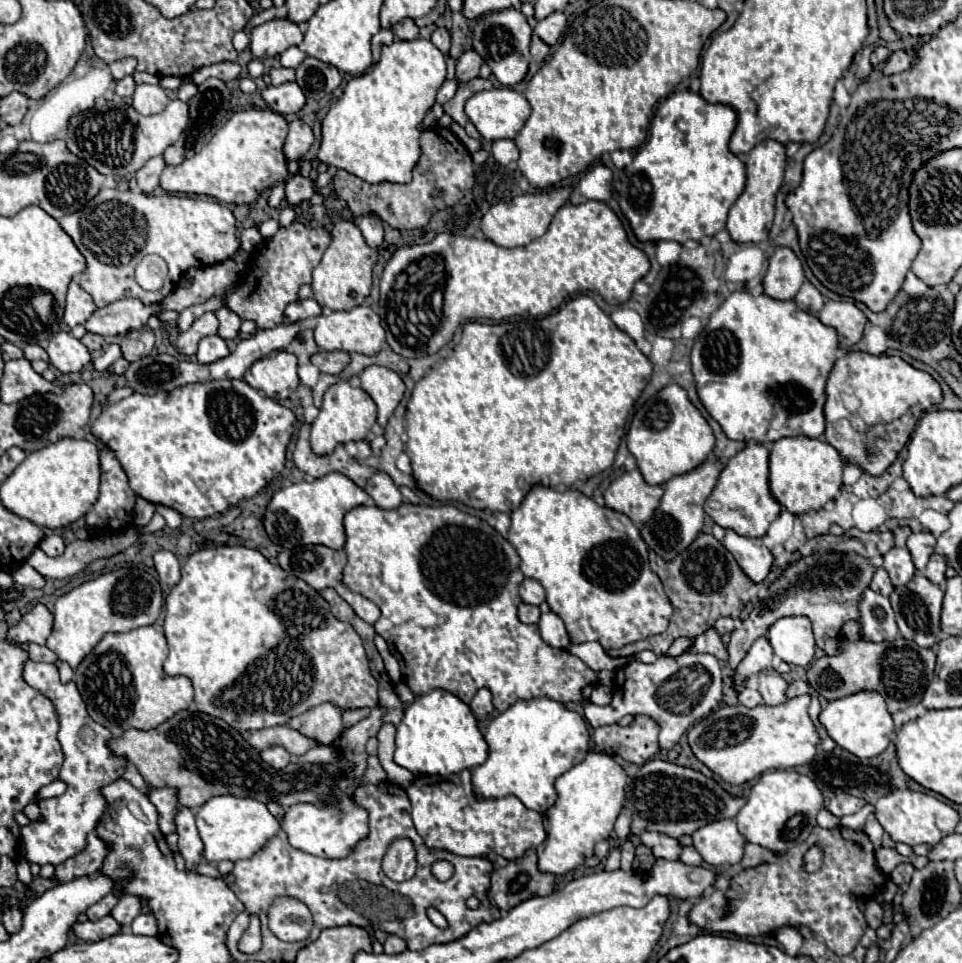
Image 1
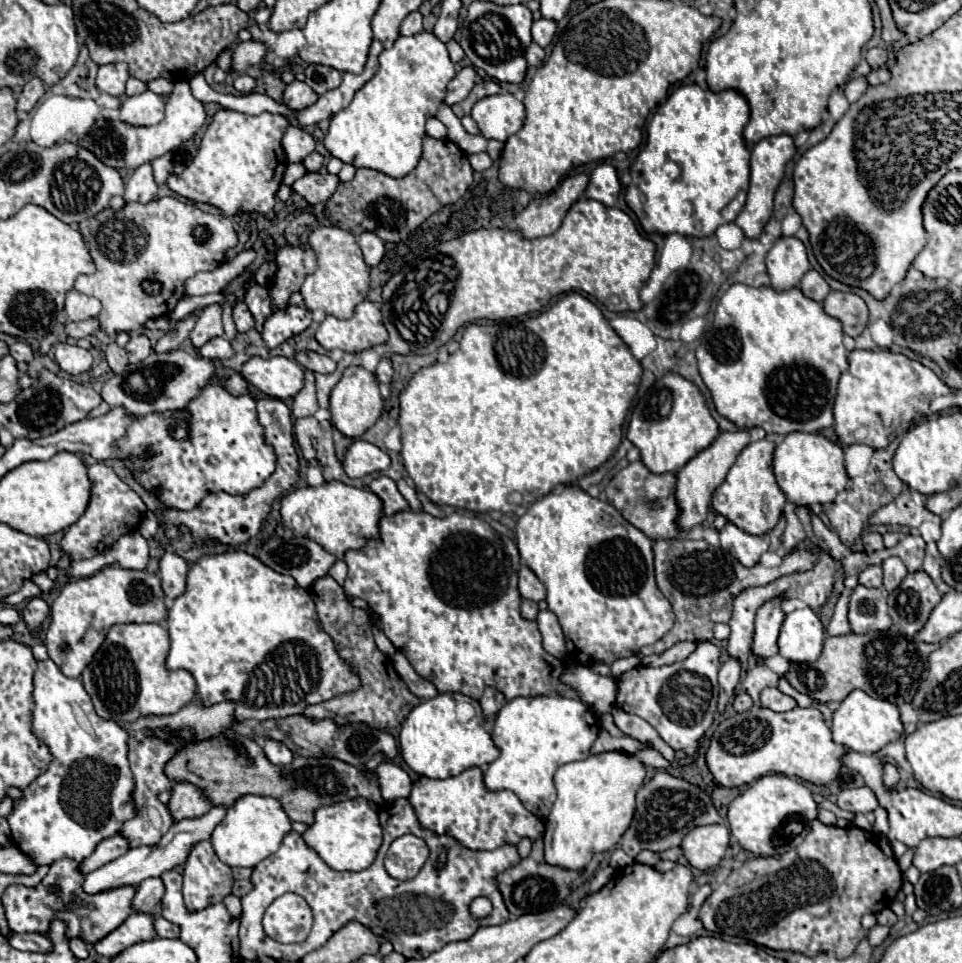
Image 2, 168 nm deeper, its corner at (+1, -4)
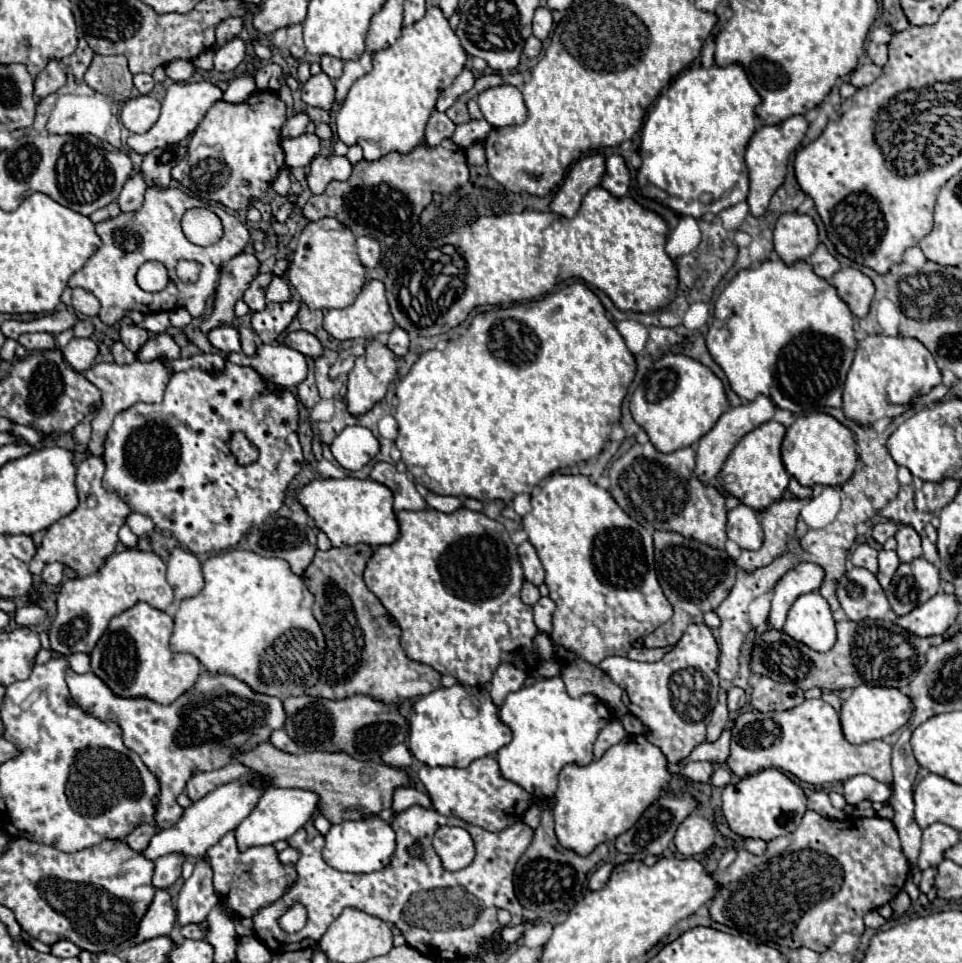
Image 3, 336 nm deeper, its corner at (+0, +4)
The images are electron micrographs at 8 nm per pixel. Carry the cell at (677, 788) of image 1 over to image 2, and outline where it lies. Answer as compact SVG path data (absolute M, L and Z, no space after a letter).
M658 770L648 782L636 792L636 814L630 828L624 832L620 846L628 856L636 856L640 850L664 852L682 842L682 838L696 826L720 824L724 818L718 814L710 794L696 784L676 778L664 770Z

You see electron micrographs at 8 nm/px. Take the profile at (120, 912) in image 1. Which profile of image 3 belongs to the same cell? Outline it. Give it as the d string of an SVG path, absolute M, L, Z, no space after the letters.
M171 852L155 860L155 874L153 874L153 884L157 888L169 888L179 876L181 876L181 866L187 860L185 854L181 852Z

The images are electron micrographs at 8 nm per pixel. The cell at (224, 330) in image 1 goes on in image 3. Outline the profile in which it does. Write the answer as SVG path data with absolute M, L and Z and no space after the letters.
M259 274L259 278L255 278L255 282L251 282L251 286L245 290L245 296L243 300L247 302L247 306L257 312L257 310L263 310L267 300L265 300L265 288L269 286L273 274Z

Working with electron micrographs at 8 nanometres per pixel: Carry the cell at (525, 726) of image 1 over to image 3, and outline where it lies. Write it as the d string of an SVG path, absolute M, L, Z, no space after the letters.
M561 676L545 678L511 692L499 716L513 732L513 740L497 752L501 774L525 788L535 800L551 798L557 792L557 776L563 766L587 766L593 760L593 742L611 720L611 712L595 694L571 698Z

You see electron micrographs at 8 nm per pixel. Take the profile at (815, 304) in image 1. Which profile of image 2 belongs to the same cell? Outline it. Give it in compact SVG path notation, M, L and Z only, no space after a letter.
M810 270L804 274L804 278L800 282L800 290L806 298L822 302L826 298L826 294L830 292L830 286L826 284L826 280L816 270Z

